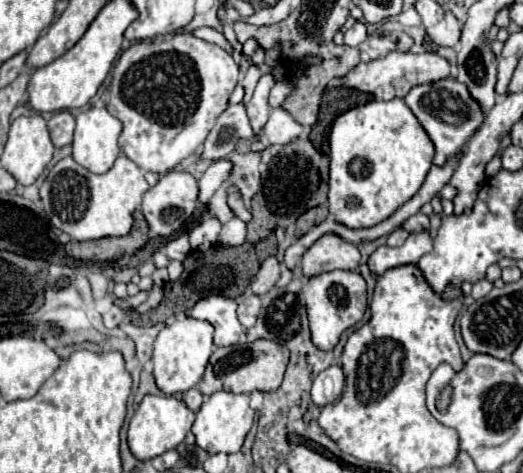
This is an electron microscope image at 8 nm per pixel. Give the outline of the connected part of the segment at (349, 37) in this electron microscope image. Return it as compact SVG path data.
M355 22L355 26L351 26L351 28L345 32L345 44L347 44L347 46L359 46L365 38L367 38L367 28L365 28L365 24L361 24L361 22Z

